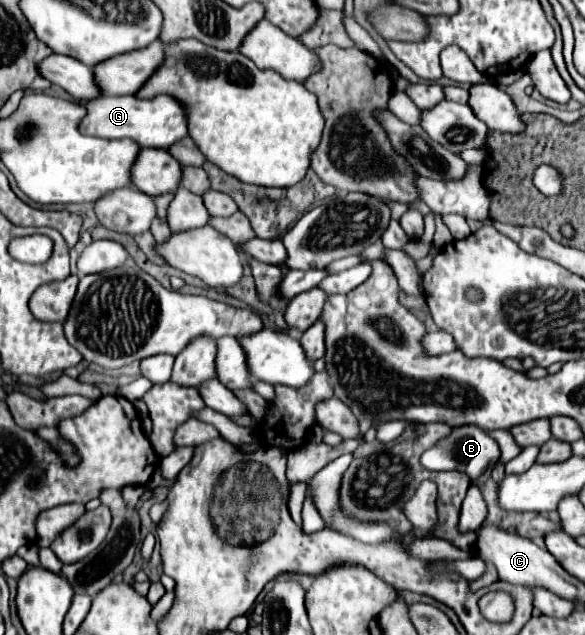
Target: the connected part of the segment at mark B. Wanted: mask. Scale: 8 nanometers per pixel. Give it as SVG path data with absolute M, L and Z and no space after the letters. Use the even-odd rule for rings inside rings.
M465 424L465 426L455 426L449 436L445 436L435 446L425 450L421 456L421 464L427 470L459 470L467 474L471 482L475 482L485 472L485 468L489 464L495 464L499 458L501 458L499 444L483 428L475 424Z

